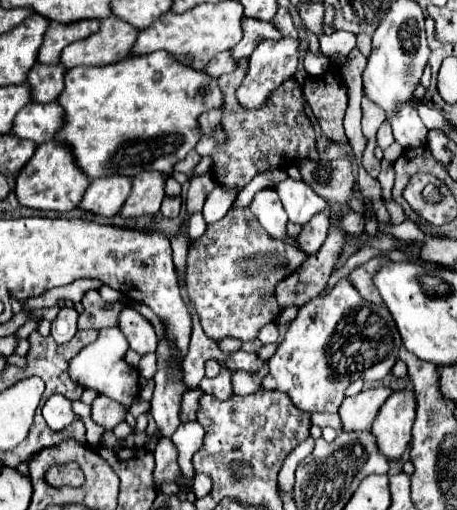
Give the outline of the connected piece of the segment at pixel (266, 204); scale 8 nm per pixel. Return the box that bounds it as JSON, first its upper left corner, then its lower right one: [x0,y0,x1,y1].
[248,189,302,251]

